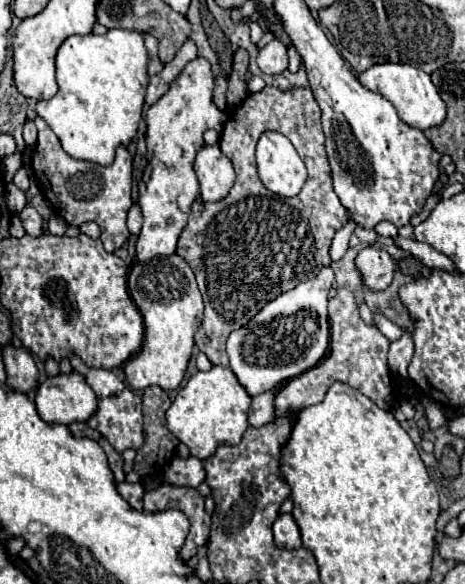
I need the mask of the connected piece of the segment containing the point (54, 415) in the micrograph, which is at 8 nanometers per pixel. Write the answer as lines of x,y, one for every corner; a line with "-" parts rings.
79,373
57,375
57,377
47,377
39,385
37,395
35,395
35,407
37,407
37,413
41,415
43,421
71,425
75,421
87,421
95,413
97,397
95,397
93,389
87,385
87,381

